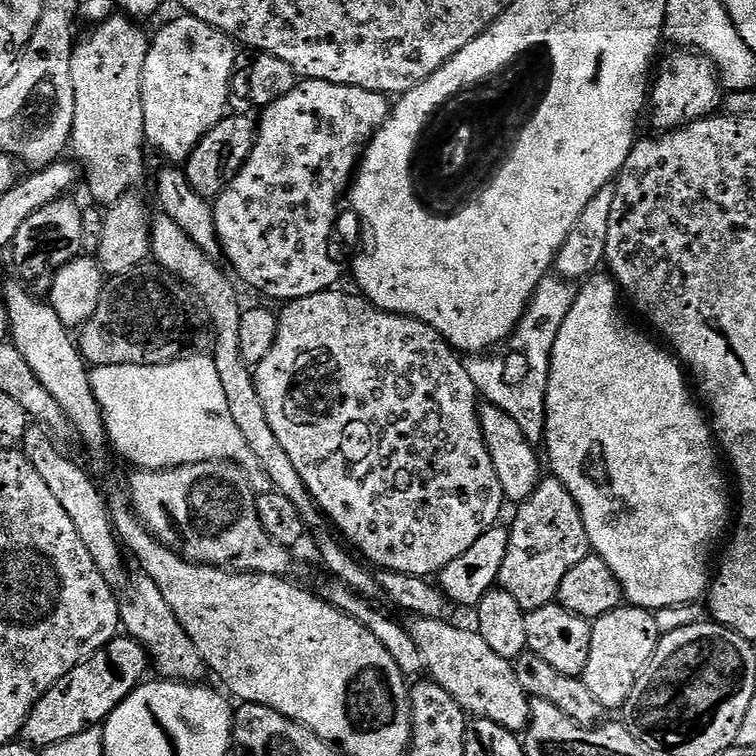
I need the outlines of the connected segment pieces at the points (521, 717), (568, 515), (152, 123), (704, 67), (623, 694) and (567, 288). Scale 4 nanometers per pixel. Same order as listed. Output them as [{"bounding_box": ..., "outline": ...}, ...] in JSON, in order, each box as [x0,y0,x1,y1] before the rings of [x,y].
[{"bounding_box":[406,618,532,733],"outline":[[[422,618],[409,619],[406,627],[418,654],[422,654],[427,675],[464,708],[469,717],[489,720],[508,732],[523,733],[532,718],[532,700],[518,682],[513,661],[490,650],[479,631],[459,628],[456,622]]]},{"bounding_box":[498,479,590,614],"outline":[[[541,479],[530,499],[515,511],[516,521],[508,528],[508,549],[498,584],[527,614],[556,600],[566,570],[578,566],[590,554],[590,545],[578,502],[558,479]]]},{"bounding_box":[142,14,238,161],"outline":[[[180,14],[180,17],[178,17],[177,20],[170,21],[169,24],[157,34],[157,36],[153,35],[148,46],[148,53],[146,54],[146,66],[142,70],[142,114],[146,118],[146,130],[144,131],[145,141],[147,141],[151,147],[153,144],[162,155],[169,156],[169,158],[172,159],[169,161],[187,161],[194,149],[196,149],[202,142],[204,135],[214,126],[218,126],[218,122],[224,119],[226,115],[226,109],[224,109],[224,107],[227,106],[228,100],[230,101],[230,93],[232,90],[232,68],[236,64],[237,55],[238,45],[231,36],[227,36],[222,30],[218,30],[214,26],[202,22],[197,16]]]},{"bounding_box":[650,50,721,133],"outline":[[[672,50],[662,60],[650,88],[650,116],[652,112],[652,124],[657,133],[671,132],[673,128],[682,128],[695,120],[705,120],[721,107],[720,73],[707,56],[696,51]]]},{"bounding_box":[582,606,662,710],"outline":[[[621,606],[591,621],[591,626],[590,658],[586,658],[586,670],[582,679],[590,694],[602,702],[605,710],[623,709],[660,641],[662,634],[656,625],[655,615],[647,608]]]},{"bounding_box":[467,274,577,446],"outline":[[[556,274],[545,276],[536,288],[519,326],[502,347],[491,354],[473,355],[467,361],[470,382],[474,382],[477,393],[487,403],[498,406],[498,410],[506,410],[506,414],[518,422],[522,434],[526,434],[534,446],[544,444],[546,386],[550,378],[552,351],[558,330],[562,330],[562,322],[566,322],[566,314],[570,314],[570,306],[574,306],[576,294],[577,289],[567,279]]]}]

